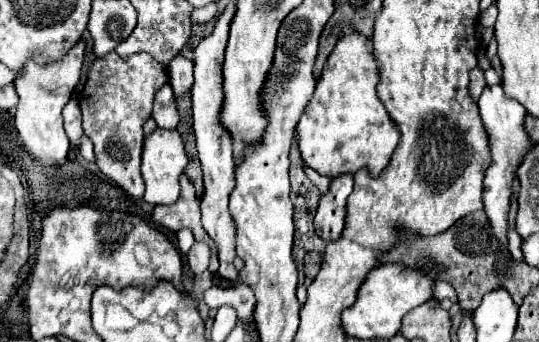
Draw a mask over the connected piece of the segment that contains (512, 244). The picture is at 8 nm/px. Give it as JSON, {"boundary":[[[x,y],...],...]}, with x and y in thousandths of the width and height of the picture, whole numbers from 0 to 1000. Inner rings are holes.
{"boundary":[[[959,567],[948,585],[948,620],[944,620],[944,737],[948,749],[955,749],[959,766],[970,766],[970,737],[967,737],[967,702],[955,690],[955,667],[952,667],[952,637],[955,637],[955,614],[959,614]]]}

